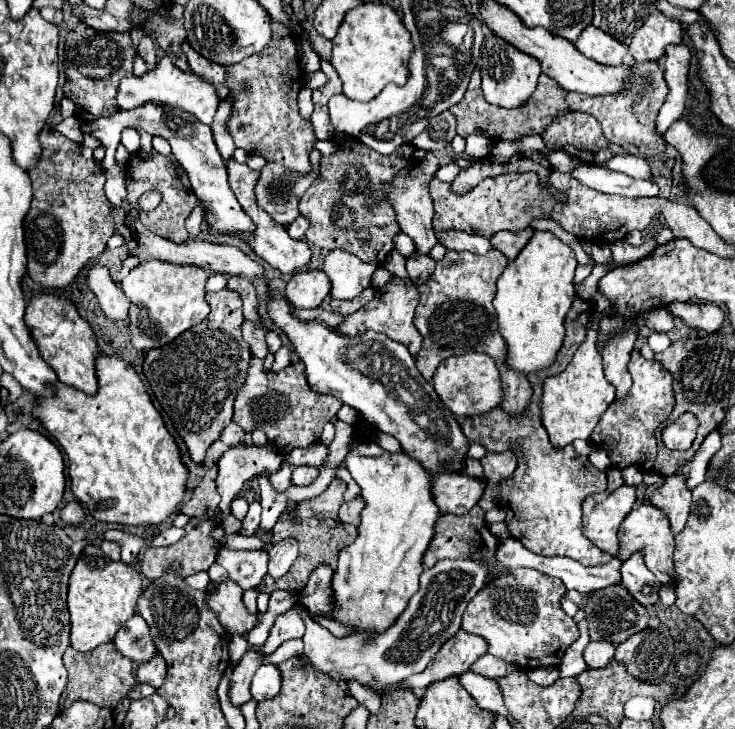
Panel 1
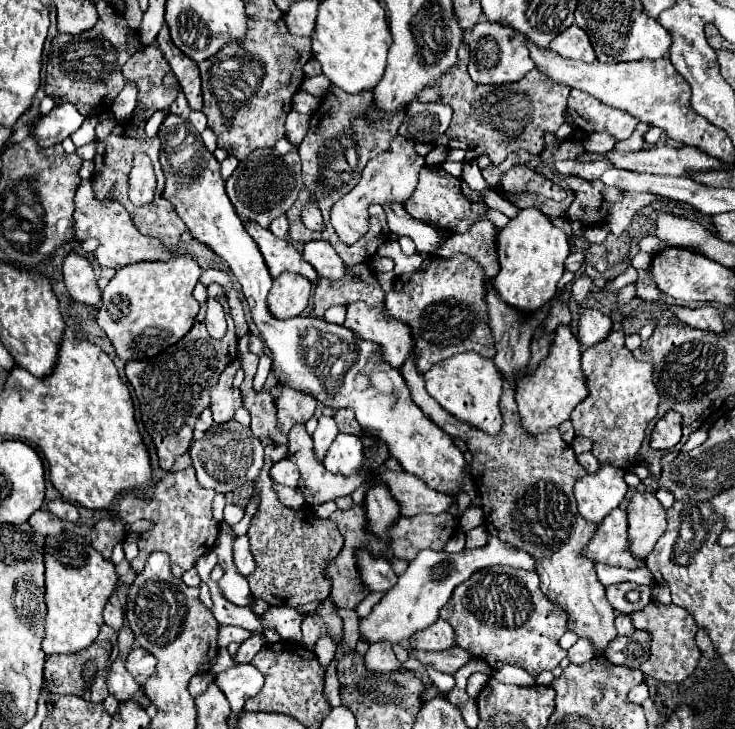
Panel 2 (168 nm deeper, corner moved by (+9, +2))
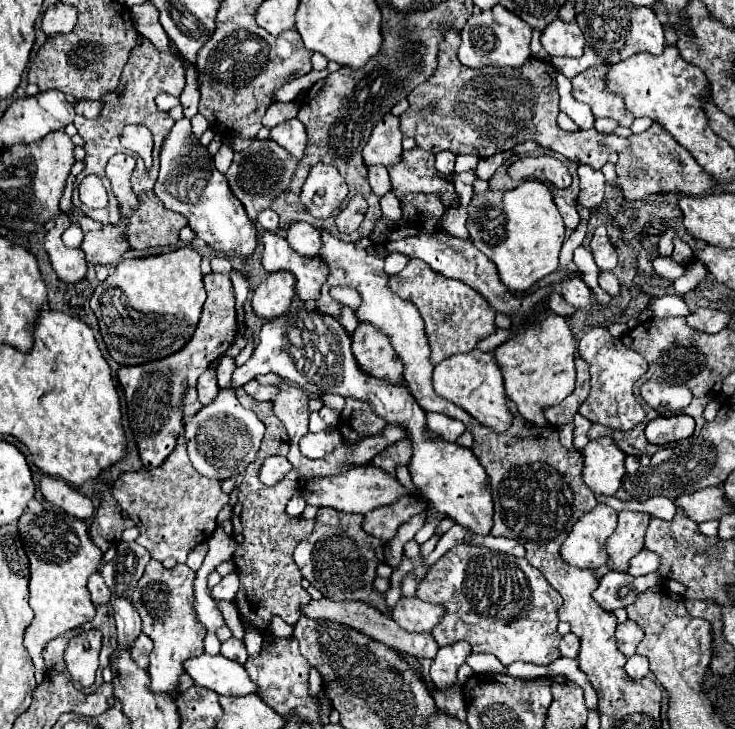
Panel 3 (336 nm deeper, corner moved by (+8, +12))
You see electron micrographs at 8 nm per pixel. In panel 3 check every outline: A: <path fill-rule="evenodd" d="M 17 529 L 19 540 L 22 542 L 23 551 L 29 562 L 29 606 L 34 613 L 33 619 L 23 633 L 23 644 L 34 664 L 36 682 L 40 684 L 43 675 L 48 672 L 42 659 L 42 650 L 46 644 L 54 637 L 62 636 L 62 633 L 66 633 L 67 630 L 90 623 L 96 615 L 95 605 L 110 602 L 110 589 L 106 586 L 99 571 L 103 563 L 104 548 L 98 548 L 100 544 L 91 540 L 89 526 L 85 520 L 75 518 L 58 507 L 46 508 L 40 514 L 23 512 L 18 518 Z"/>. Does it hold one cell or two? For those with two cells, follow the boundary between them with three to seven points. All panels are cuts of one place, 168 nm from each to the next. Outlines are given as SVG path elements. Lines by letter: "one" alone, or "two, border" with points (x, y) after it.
A: two, border (98, 571), (94, 571), (86, 580), (86, 590), (94, 605)

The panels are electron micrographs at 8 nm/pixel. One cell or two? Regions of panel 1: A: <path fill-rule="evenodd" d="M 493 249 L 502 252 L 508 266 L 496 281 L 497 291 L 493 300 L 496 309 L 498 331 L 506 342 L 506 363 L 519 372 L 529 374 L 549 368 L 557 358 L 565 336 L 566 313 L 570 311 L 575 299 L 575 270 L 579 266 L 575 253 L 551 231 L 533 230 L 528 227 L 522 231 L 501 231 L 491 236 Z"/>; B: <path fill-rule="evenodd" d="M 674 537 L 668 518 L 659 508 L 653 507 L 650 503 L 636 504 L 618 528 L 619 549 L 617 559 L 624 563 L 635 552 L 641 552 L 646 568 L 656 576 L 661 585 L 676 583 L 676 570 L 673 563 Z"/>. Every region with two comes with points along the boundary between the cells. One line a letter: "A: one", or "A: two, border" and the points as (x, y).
A: two, border (535, 230), (515, 257), (508, 263)
B: one

